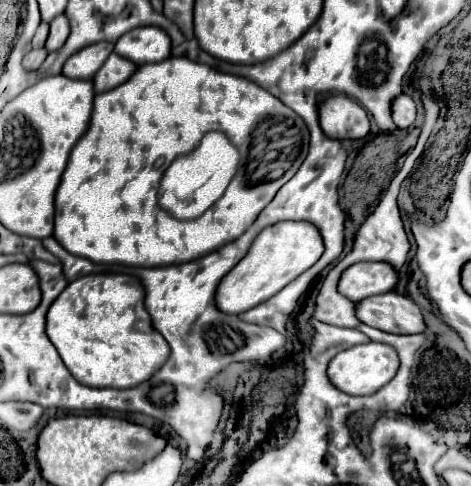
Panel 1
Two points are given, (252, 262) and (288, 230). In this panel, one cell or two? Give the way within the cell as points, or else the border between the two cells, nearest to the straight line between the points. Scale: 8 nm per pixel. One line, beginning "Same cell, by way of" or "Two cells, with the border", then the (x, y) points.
Same cell, by way of (277, 256)

